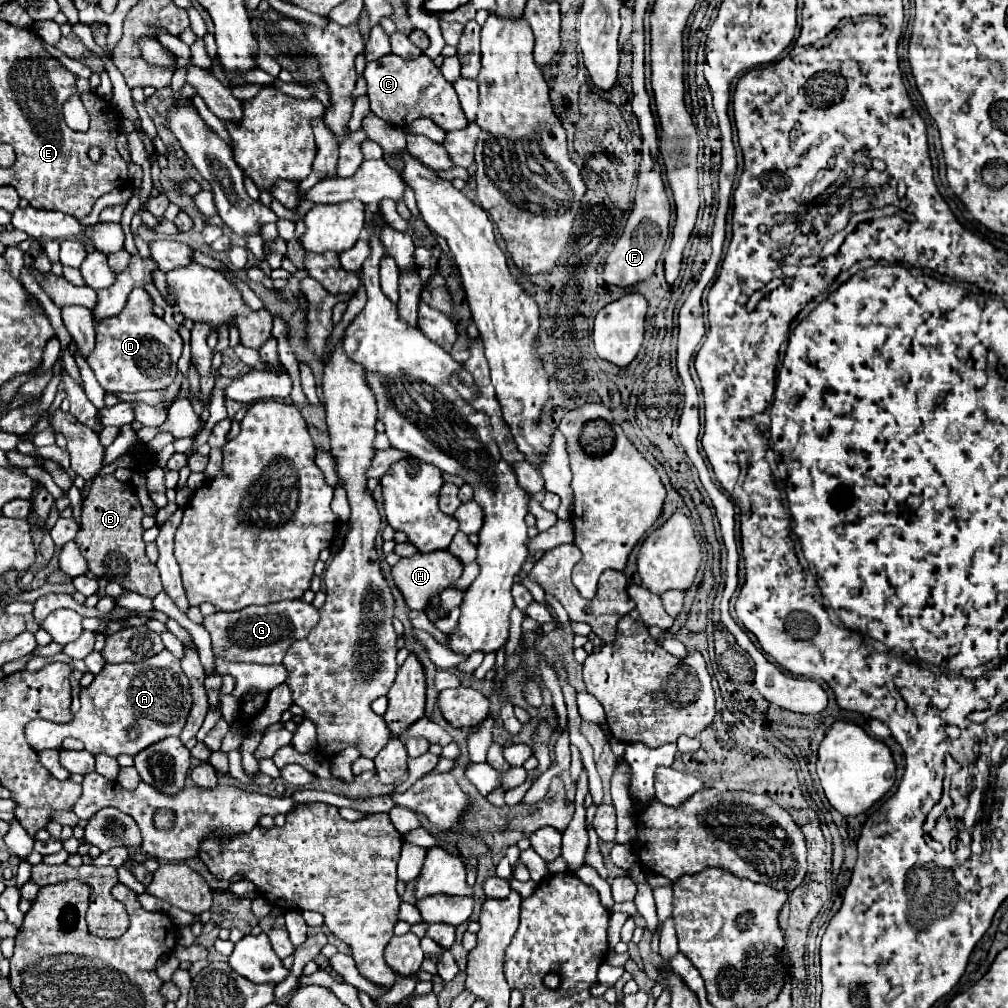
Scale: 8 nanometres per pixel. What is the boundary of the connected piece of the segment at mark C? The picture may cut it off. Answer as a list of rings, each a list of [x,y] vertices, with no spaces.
[[[387,54],[381,60],[367,62],[363,78],[367,82],[367,96],[371,102],[371,110],[381,120],[393,126],[403,126],[403,122],[411,124],[419,116],[431,118],[447,132],[467,126],[467,120],[465,120],[465,114],[461,112],[461,104],[453,84],[449,84],[441,76],[441,70],[425,54],[415,60],[403,60],[399,56]]]

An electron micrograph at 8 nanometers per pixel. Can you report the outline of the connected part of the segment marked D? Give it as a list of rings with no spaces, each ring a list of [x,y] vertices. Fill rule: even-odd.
[[[135,288],[127,300],[127,306],[117,316],[95,324],[97,342],[93,352],[87,356],[87,364],[105,392],[165,390],[175,380],[183,340],[179,332],[167,326],[163,318],[157,318],[151,308],[151,296],[145,290]]]

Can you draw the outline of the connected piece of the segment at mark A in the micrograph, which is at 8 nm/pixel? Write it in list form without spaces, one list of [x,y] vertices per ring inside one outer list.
[[[169,652],[143,660],[141,664],[107,664],[95,680],[81,688],[81,708],[69,724],[49,720],[33,720],[25,726],[27,742],[33,750],[59,748],[63,738],[79,738],[91,754],[119,754],[135,756],[157,740],[179,736],[191,712],[191,688],[187,676],[181,672],[181,662]]]

